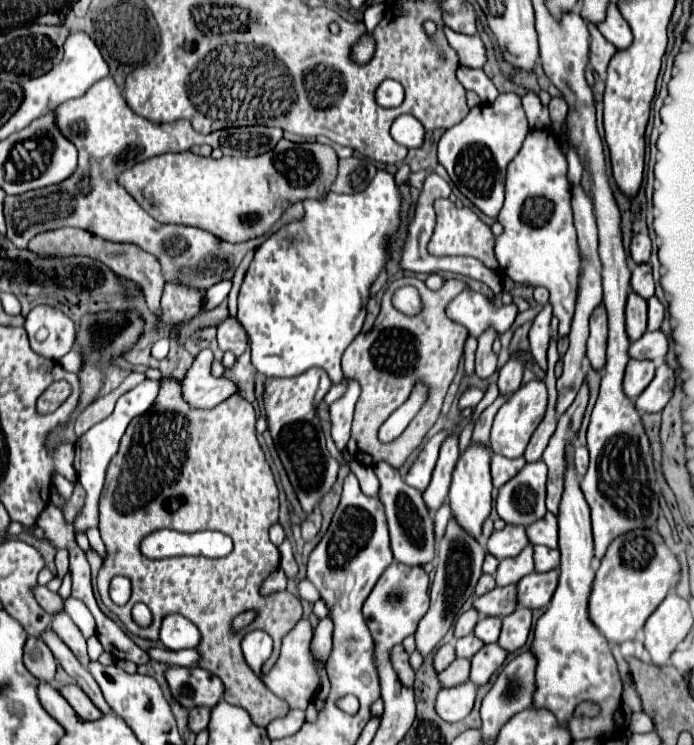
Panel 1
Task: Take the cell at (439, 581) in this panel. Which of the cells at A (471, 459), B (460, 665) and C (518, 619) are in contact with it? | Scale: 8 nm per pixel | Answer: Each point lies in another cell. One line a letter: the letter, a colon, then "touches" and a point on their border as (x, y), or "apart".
A: touches (464, 530)
B: apart
C: apart

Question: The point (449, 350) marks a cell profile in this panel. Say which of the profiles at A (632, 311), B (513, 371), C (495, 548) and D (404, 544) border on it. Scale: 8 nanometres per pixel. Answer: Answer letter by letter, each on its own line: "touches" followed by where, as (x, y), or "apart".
A: apart
B: apart
C: apart
D: touches (388, 463)

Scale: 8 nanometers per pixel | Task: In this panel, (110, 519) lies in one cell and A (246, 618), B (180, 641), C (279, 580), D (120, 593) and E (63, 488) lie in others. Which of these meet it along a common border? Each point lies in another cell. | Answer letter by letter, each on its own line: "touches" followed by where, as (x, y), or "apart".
A: touches (245, 627)
B: touches (185, 618)
C: touches (270, 592)
D: touches (109, 589)
E: apart

